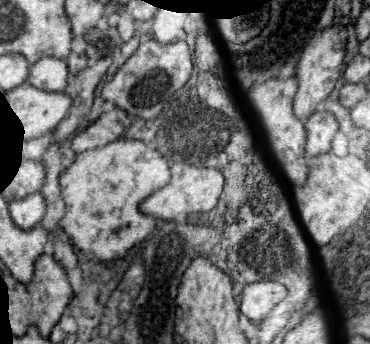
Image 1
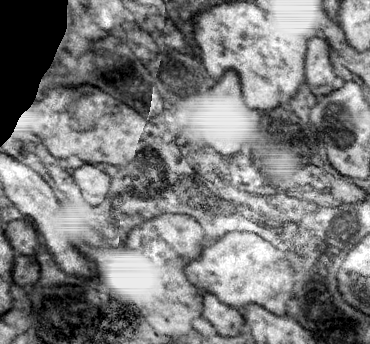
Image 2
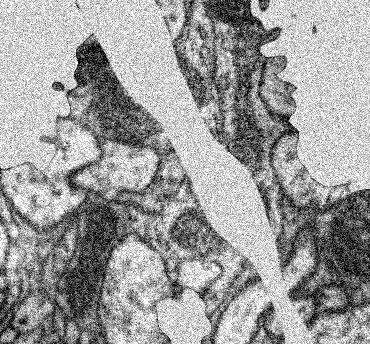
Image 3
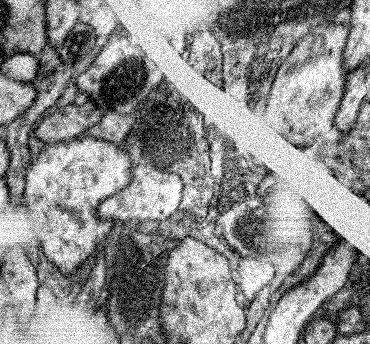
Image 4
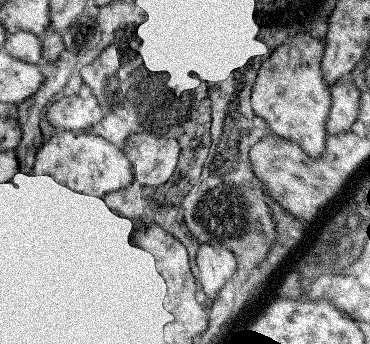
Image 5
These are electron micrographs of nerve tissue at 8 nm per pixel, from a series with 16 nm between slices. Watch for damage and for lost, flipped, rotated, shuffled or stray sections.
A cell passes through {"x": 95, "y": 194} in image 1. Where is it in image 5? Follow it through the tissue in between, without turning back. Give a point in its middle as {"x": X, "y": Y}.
{"x": 70, "y": 177}

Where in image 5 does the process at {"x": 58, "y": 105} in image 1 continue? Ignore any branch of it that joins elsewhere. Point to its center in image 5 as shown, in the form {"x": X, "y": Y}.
{"x": 4, "y": 79}

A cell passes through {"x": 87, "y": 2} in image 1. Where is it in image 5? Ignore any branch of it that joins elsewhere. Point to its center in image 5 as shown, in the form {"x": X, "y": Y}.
{"x": 67, "y": 4}

